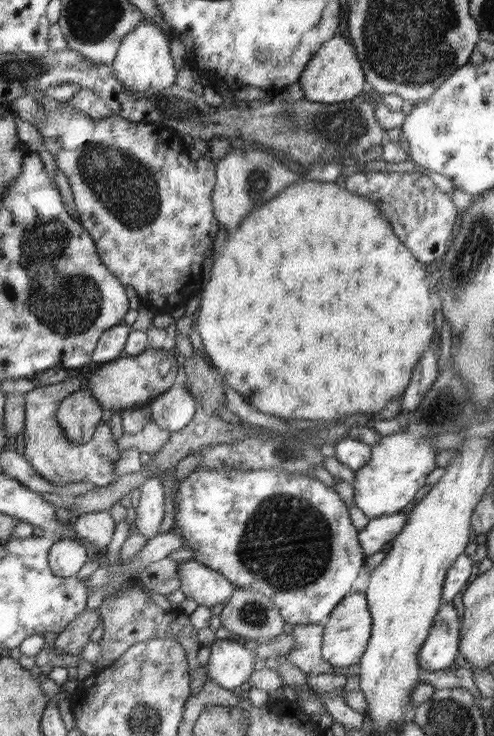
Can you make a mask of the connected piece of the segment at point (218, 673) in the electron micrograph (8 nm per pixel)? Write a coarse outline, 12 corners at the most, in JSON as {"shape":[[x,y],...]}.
{"shape":[[216,639],[208,677],[226,692],[249,681],[257,650],[241,639]]}

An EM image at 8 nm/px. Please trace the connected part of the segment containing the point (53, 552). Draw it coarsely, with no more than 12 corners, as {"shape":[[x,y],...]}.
{"shape":[[60,540],[49,566],[62,578],[77,576],[86,560],[78,540]]}

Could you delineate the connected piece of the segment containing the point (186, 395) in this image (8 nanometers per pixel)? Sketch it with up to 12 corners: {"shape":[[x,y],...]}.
{"shape":[[172,386],[147,405],[152,420],[174,433],[199,409],[190,390]]}

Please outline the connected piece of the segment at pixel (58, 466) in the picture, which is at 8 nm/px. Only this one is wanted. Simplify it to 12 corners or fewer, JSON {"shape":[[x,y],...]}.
{"shape":[[72,375],[23,394],[23,455],[56,486],[114,480],[118,449],[101,420],[74,443],[57,409]]}

